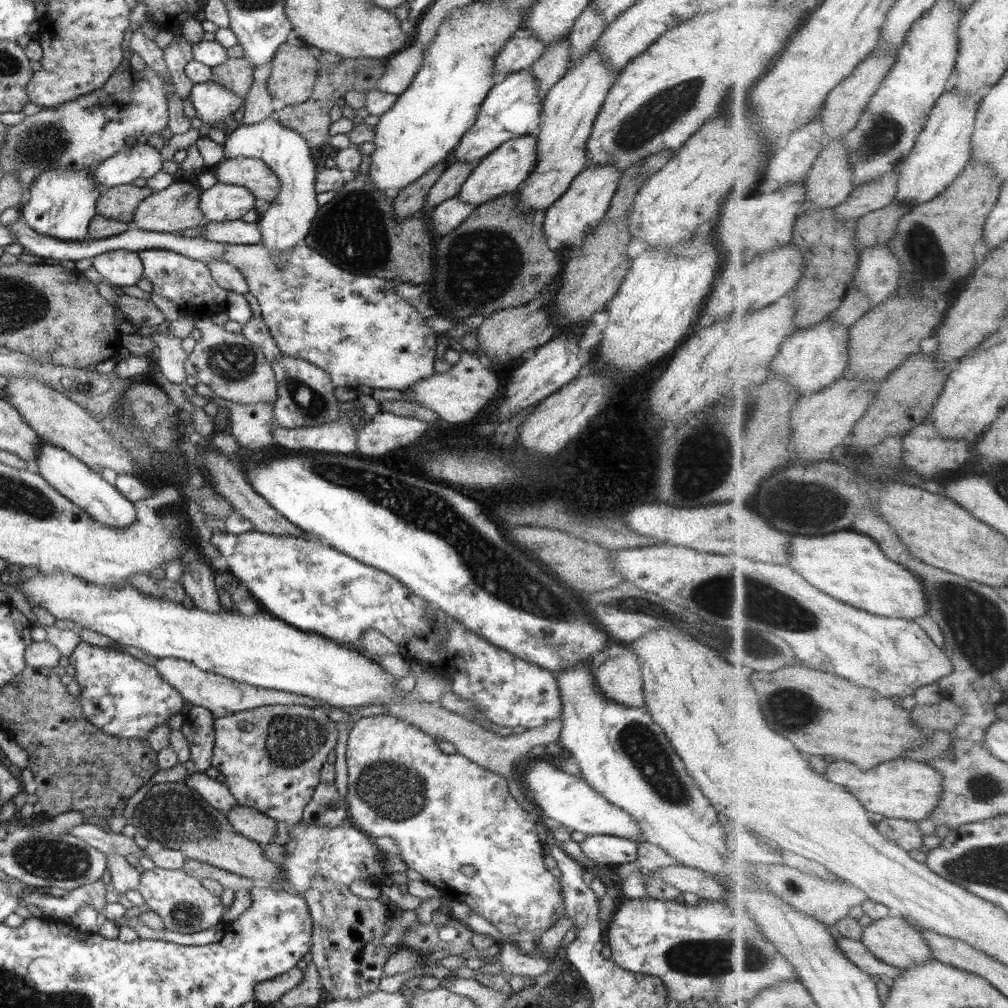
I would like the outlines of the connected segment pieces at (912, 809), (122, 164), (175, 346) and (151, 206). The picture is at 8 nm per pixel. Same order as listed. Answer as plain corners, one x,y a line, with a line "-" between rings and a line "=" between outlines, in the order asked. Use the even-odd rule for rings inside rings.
907,757
888,761
871,769
858,766
858,763
838,758
828,767
824,774
832,782
846,786
853,791
873,813
888,818
903,818
917,822
932,818
933,812
941,804
945,774
926,761
916,761
=
143,139
135,145
124,145
114,156
92,169
93,177
102,190
121,184
132,184
136,178
152,178
162,168
160,151
=
154,333
150,336
154,340
159,359
157,365
166,380
174,384
182,384
188,374
184,369
184,362
189,354
182,347
182,339
168,333
=
184,181
173,182
158,193
152,193
142,199
142,202
139,202
134,211
130,224
144,230
161,233
177,233
180,230
188,230
188,228
194,228
195,226
204,226
209,223
209,220
199,209
200,193
201,190
190,183

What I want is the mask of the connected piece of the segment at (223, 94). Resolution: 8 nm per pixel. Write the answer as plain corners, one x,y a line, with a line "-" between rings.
212,80
194,83
189,94
192,106
202,123
216,123
233,116
245,104
244,98

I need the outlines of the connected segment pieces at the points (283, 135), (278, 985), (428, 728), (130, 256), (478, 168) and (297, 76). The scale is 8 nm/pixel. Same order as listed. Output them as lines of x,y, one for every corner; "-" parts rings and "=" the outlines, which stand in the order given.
273,117
262,123
242,125
237,130
230,130
223,146
224,159
255,158
263,160
279,178
279,195
270,202
264,215
258,215
257,223
262,233
260,246
264,246
274,258
280,260
294,250
294,246
304,241
311,229
319,205
315,189
316,164
310,153
311,146
296,131
284,126
=
294,968
277,978
259,982
254,988
254,1001
262,1004
274,1004
280,1001
286,992
290,992
303,981
304,973
300,968
=
406,695
403,701
389,702
385,706
385,712
420,729
420,731
428,734
437,742
452,742
458,754
469,758
472,762
479,764
486,770
505,776
508,782
508,791
510,791
512,797
522,805
524,810
530,812
532,819
538,823
536,831
540,841
550,842
550,834
546,825
542,823
542,815
536,809
535,804
517,786
513,766
520,760
522,754
531,755
531,750
534,746
545,745
548,742
559,740
562,728
561,716
538,728
520,729
510,736
498,736
494,732
485,730
477,722
447,710
440,704
429,703
412,695
=
116,250
100,254
92,259
93,266
105,278
105,282
117,286
134,286
144,277
143,264
136,252
128,250
=
526,135
506,141
476,163
472,174
463,182
457,196
461,198
461,201
478,206
493,198
515,192
521,182
524,182
534,170
537,160
537,136
=
302,46
292,52
277,52
272,59
272,71
267,87
272,98
294,106
311,97
321,64
317,52

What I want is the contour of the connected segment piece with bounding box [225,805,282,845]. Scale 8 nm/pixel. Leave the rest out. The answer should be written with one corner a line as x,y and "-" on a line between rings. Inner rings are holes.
238,805
225,815
238,834
259,842
261,845
274,842
274,832
282,826
273,818
247,806

